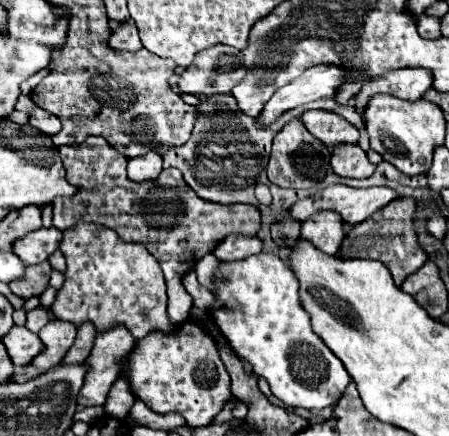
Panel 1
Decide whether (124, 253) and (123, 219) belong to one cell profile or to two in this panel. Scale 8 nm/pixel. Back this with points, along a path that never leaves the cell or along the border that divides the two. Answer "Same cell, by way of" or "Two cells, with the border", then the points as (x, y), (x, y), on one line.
Two cells, with the border (84, 222), (102, 224), (107, 228), (112, 228), (121, 237), (121, 240), (125, 242), (144, 244), (144, 247), (158, 260), (161, 268)

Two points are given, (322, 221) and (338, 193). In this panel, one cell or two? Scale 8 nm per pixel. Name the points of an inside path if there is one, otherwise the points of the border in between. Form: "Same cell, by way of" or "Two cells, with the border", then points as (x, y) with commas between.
Two cells, with the border (302, 223), (309, 216), (315, 215), (317, 212), (335, 211), (339, 213), (340, 219), (350, 227)

